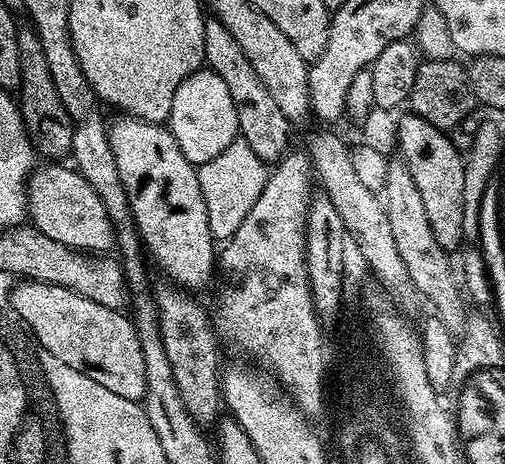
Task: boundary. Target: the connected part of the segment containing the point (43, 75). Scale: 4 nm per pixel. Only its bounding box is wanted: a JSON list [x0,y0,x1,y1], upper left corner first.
[17,24,72,160]

